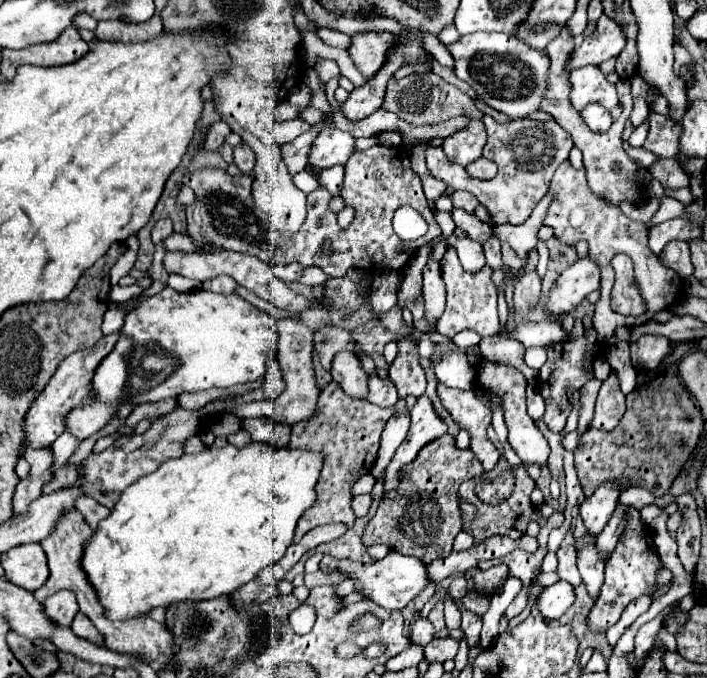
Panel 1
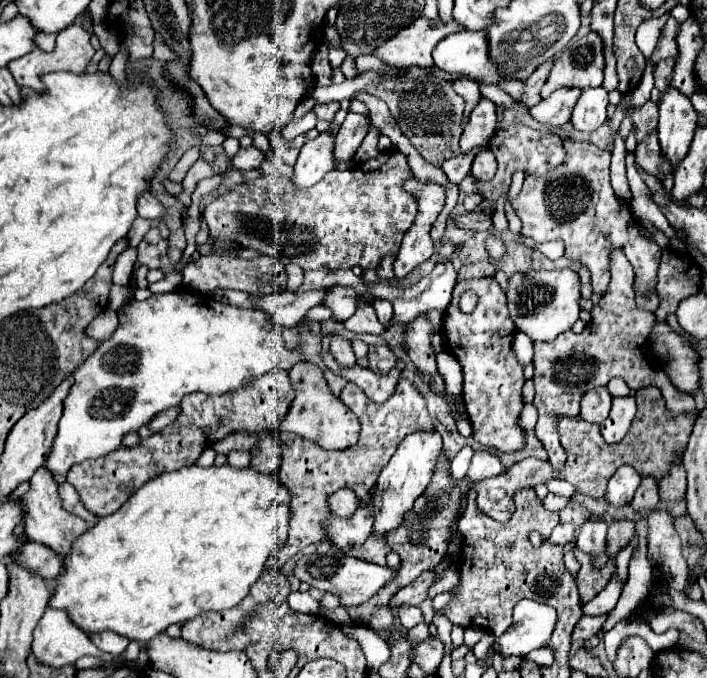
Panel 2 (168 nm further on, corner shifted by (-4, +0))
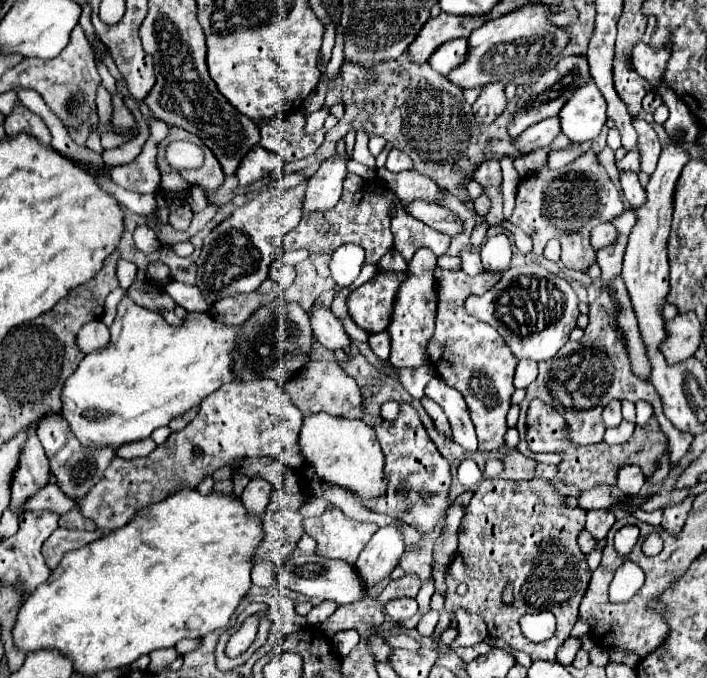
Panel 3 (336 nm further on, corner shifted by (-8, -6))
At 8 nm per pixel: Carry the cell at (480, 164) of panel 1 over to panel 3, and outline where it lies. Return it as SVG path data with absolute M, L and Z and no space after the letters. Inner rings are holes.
M490 159L490 161L480 163L478 169L474 171L474 181L478 181L482 187L488 187L488 185L500 187L500 185L502 185L500 163L498 163L496 159Z

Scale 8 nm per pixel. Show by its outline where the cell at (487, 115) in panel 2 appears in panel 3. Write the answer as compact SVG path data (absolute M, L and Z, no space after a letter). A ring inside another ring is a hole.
M490 83L482 89L478 101L474 103L474 117L482 125L490 125L496 121L496 117L506 109L506 97L504 97L504 85L502 83Z

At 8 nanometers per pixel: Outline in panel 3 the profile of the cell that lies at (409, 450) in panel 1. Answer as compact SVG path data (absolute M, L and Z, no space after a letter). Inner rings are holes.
M396 517L394 525L378 529L368 545L362 549L354 567L360 575L364 575L368 587L374 587L396 567L400 555L404 553L404 527L408 527L408 523Z

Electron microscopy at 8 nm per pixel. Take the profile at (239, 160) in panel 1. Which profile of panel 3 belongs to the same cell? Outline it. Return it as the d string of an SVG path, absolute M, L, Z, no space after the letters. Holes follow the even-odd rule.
M256 145L242 159L236 175L240 179L240 185L250 185L252 181L262 179L264 175L268 175L268 173L272 173L272 171L276 171L280 167L282 167L282 161L280 161L280 157L276 153L270 153L264 147Z

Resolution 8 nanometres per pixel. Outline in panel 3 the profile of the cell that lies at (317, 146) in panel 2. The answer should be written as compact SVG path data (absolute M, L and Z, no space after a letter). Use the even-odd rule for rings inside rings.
M310 177L284 193L272 193L272 189L258 193L252 201L238 207L228 219L210 231L204 239L196 273L196 285L202 289L210 305L234 293L250 293L268 277L270 263L282 255L284 233L294 229L302 219L308 181Z

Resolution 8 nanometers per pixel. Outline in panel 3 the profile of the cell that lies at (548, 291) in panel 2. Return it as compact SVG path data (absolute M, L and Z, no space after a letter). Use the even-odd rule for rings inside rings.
M534 263L518 269L510 267L488 293L470 295L464 307L478 321L494 325L498 333L504 335L518 359L534 361L552 359L568 341L570 331L576 327L576 319L580 315L578 297L572 285L558 275L550 275L544 267Z

